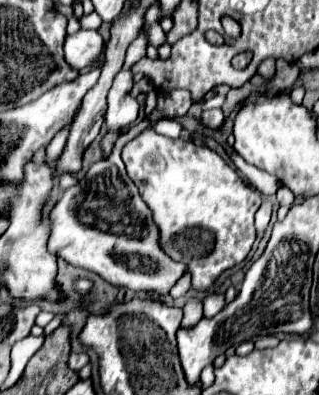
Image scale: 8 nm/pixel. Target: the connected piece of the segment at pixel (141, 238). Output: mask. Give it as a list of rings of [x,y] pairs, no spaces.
[[[121,135],[109,159],[91,165],[85,177],[67,189],[51,213],[49,251],[67,263],[93,271],[111,285],[145,291],[149,295],[167,295],[171,287],[187,271],[183,263],[173,261],[159,243],[159,229],[151,219],[151,211],[141,199],[135,183],[125,171],[119,157],[129,135]]]

